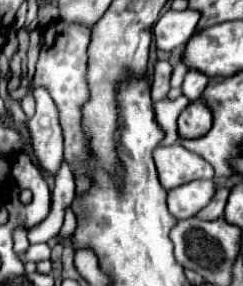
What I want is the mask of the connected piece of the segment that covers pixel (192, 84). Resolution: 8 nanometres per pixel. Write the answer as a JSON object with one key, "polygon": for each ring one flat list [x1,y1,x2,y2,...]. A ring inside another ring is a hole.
{"polygon":[[189,70,185,80,183,80,183,86,181,86,183,96,187,96,189,100,195,100,195,98,199,98,203,94,205,86,207,86,207,76,199,74,197,70]]}

